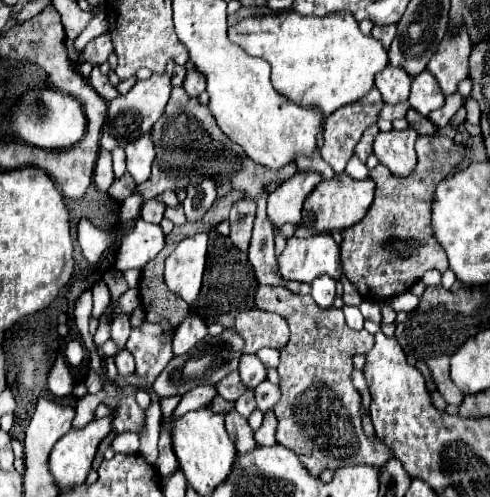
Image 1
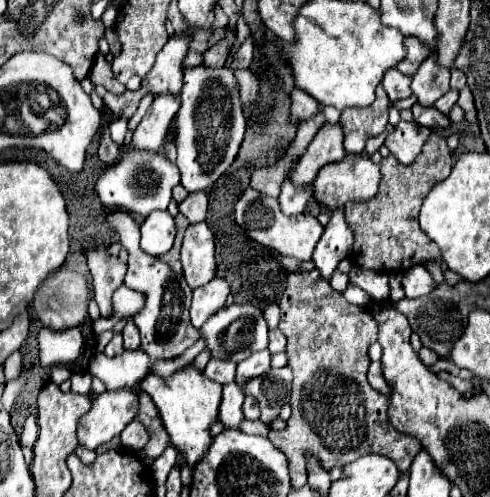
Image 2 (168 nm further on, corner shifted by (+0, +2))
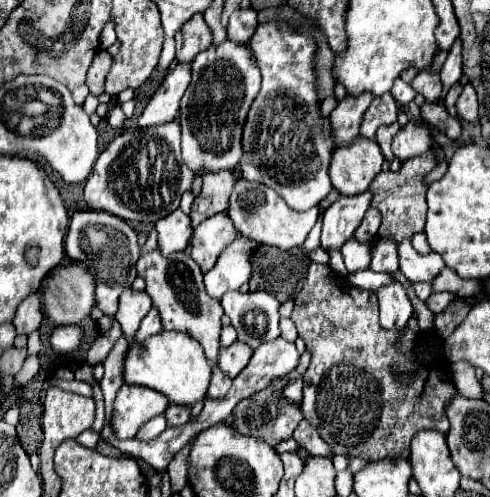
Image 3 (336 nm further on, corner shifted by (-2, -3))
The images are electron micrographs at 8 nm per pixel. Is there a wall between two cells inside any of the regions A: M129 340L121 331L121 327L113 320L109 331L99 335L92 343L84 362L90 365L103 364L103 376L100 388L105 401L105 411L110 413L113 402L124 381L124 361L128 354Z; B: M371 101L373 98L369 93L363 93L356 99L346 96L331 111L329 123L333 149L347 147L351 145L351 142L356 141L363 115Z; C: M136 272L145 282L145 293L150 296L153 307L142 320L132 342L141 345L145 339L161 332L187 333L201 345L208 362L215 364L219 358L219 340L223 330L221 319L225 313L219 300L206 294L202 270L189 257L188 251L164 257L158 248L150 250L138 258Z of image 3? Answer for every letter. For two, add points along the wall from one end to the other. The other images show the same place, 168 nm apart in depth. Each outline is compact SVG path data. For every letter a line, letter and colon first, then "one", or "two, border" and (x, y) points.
A: two, border (123, 334), (107, 352), (103, 363)
B: one
C: two, border (153, 305), (158, 313), (161, 331)

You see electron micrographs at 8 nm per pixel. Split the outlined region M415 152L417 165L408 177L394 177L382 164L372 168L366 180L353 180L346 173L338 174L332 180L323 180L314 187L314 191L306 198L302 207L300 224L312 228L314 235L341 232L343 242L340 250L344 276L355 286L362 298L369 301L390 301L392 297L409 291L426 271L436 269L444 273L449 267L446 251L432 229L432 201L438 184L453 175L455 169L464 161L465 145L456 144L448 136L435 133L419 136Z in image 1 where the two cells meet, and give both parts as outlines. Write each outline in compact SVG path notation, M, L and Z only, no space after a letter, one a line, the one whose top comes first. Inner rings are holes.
M435 133L430 136L419 136L415 152L417 152L417 165L408 177L394 177L394 174L382 164L369 171L369 178L375 182L374 200L358 225L341 233L343 242L340 250L344 276L355 286L362 298L369 301L379 303L390 301L392 297L398 297L399 294L409 291L415 282L421 280L426 271L436 269L444 273L449 267L446 251L443 250L432 229L432 201L438 184L453 175L455 169L464 161L465 145L456 144L448 136Z
M342 173L334 176L332 180L323 180L304 201L300 224L312 228L314 235L342 233L358 225L364 218L374 200L374 194L375 182L369 177L366 180L353 180L348 174Z

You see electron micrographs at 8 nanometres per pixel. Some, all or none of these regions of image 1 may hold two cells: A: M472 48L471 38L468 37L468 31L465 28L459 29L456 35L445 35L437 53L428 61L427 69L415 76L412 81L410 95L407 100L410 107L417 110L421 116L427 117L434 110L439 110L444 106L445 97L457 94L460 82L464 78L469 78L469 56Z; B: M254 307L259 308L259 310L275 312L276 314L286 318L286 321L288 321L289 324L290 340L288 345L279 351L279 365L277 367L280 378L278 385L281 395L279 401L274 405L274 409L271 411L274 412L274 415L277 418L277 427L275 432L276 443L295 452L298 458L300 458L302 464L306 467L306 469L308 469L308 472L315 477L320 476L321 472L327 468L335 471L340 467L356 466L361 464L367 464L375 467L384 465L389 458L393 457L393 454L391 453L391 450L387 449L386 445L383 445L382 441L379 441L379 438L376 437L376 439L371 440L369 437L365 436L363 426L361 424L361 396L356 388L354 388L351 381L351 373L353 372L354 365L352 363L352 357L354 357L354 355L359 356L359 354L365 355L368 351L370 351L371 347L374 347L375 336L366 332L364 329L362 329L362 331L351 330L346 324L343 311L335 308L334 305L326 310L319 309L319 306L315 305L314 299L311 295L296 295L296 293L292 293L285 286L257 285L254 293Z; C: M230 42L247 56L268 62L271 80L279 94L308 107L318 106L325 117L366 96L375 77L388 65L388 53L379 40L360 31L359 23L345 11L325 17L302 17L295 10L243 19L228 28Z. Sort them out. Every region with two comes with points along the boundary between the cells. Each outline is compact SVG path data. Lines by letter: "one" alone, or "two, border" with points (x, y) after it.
A: two, border (427, 68), (436, 80), (444, 97)
B: one
C: one

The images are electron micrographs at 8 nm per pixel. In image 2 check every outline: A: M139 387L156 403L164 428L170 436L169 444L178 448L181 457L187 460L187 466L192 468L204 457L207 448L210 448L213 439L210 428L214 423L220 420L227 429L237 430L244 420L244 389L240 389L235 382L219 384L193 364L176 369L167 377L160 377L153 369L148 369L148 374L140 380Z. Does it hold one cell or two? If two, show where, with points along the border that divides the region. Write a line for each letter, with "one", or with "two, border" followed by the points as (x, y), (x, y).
A: two, border (223, 385), (221, 400), (217, 408), (219, 419)

